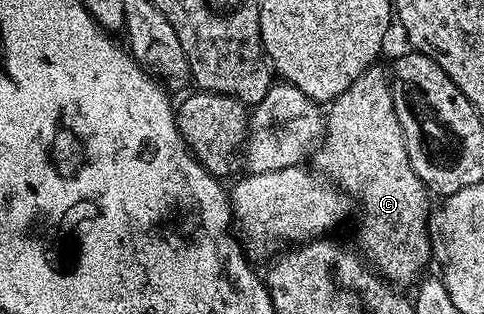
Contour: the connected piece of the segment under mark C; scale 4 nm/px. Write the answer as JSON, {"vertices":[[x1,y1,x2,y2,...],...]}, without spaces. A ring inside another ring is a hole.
{"vertices":[[376,64,367,67,353,84,349,84,349,88,345,88,345,92,341,92,341,96,330,103,325,114,326,126,322,141,315,146,309,162,326,181,338,186,344,194,354,199,358,209,359,206,363,209,359,214,359,227,355,230,355,238,359,241,358,253,374,267,379,277,386,278,396,287,404,288,418,283,427,261,432,261,433,247,431,233,427,230,427,219,433,213,433,206,427,203,429,191,409,160,405,136,401,132,401,120,397,120,395,101,391,95,391,79,388,71,384,67,382,70,381,66]]}

